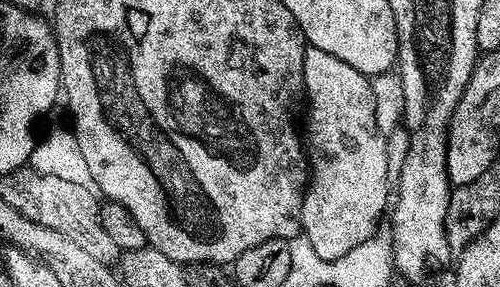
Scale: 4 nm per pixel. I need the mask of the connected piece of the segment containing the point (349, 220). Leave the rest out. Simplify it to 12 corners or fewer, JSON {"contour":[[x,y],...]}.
{"contour":[[304,53],[302,230],[332,262],[391,178],[371,80]]}

